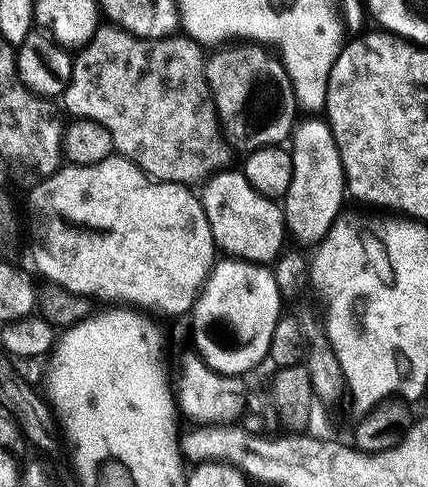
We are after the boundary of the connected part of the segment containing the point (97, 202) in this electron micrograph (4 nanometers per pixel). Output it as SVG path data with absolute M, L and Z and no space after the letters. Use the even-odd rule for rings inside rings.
M114 153L95 165L82 167L62 165L51 177L36 184L30 191L33 191L29 195L29 203L33 206L33 223L37 226L37 244L33 247L33 263L45 281L63 287L76 295L88 295L94 300L113 299L109 301L122 301L143 309L151 307L169 315L188 316L192 312L193 305L197 302L197 295L201 292L201 286L207 281L209 272L213 270L219 252L211 237L211 225L207 225L207 213L203 213L201 200L194 192L193 195L189 192L192 190L186 184L163 183L160 179L150 179L137 164Z

